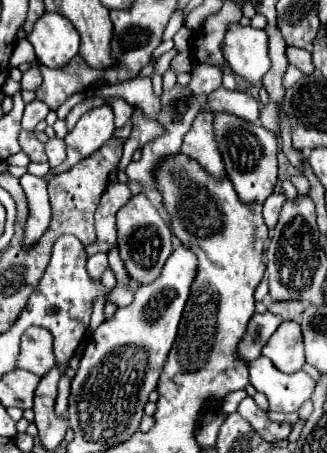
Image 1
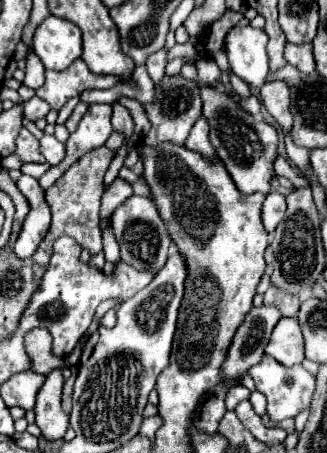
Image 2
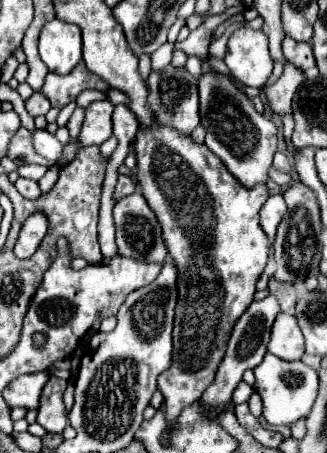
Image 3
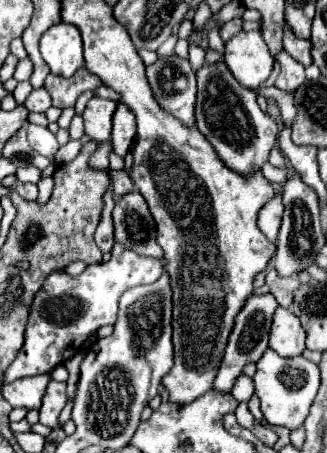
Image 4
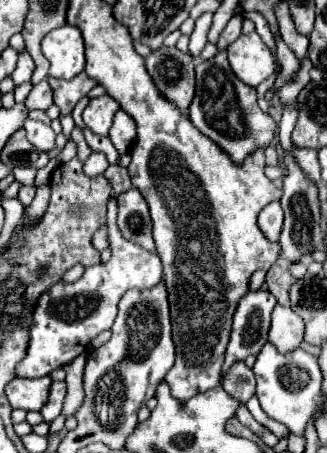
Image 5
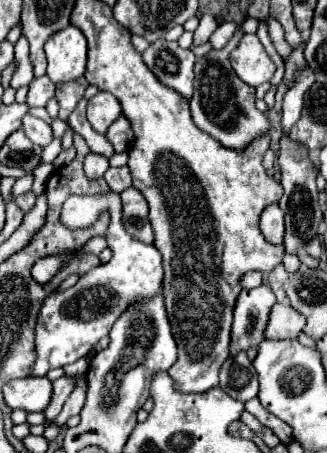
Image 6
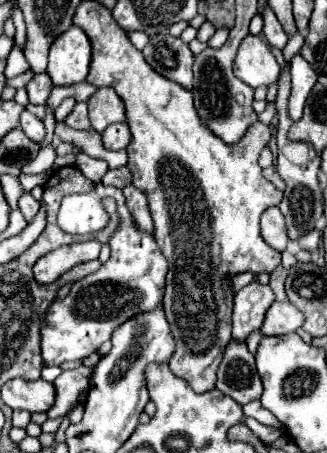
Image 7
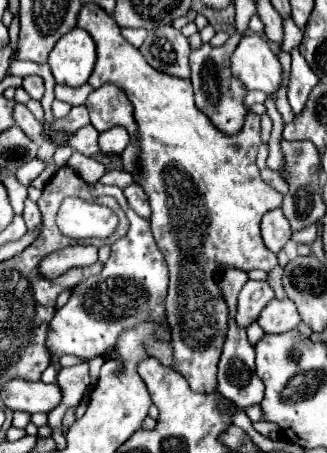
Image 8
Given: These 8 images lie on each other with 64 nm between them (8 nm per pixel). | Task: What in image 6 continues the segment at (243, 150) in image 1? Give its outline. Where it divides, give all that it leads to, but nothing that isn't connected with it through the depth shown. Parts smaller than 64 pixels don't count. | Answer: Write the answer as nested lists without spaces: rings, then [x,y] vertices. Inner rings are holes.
[[[242,30],[234,34],[234,38],[226,44],[226,48],[212,50],[206,56],[196,60],[194,96],[190,100],[190,112],[192,112],[194,124],[230,150],[244,150],[248,148],[248,144],[252,144],[252,140],[270,132],[268,116],[254,106],[254,100],[256,100],[254,88],[244,84],[236,76],[228,60],[228,54],[236,48],[240,38],[242,38]]]

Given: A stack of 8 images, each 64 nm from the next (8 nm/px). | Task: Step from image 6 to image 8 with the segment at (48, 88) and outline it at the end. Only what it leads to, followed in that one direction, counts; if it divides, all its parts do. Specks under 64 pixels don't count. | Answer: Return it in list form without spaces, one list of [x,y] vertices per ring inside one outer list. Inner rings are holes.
[[[26,76],[22,86],[30,94],[32,100],[42,100],[42,96],[44,96],[44,80],[40,76]]]

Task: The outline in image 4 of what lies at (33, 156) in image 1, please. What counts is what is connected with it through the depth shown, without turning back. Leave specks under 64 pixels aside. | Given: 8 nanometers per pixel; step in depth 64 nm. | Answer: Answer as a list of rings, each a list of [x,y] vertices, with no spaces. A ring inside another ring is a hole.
[[[20,128],[20,130],[8,140],[8,144],[4,146],[4,152],[2,152],[2,154],[4,154],[4,158],[12,160],[16,166],[34,164],[34,166],[38,166],[40,170],[44,170],[44,168],[50,164],[48,158],[36,154],[36,152],[30,148],[30,144],[28,144],[28,140],[26,140],[26,128]]]

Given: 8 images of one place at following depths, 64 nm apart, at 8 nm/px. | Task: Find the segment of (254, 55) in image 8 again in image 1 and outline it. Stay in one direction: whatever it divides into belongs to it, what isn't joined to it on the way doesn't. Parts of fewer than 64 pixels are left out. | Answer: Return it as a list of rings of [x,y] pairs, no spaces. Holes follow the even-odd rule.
[[[230,24],[222,42],[222,54],[230,68],[250,84],[262,82],[270,70],[268,36],[264,30]]]

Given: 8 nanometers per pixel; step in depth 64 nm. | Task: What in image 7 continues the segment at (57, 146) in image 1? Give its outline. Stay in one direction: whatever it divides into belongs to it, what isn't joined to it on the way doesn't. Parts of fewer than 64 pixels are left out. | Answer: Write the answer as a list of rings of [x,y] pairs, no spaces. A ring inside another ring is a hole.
[[[28,110],[22,112],[22,116],[20,116],[20,126],[22,126],[24,134],[26,134],[32,142],[36,142],[36,144],[40,144],[40,142],[46,138],[46,128],[44,128],[42,120],[38,120],[38,118],[36,118],[34,114],[30,114]]]

